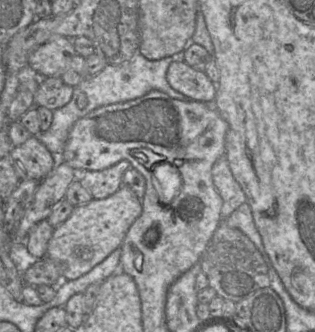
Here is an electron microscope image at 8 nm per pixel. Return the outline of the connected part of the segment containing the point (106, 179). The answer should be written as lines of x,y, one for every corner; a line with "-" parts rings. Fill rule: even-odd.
121,160
103,170
87,170
80,183
94,199
104,199
113,195
122,186
123,174
130,167
129,161

